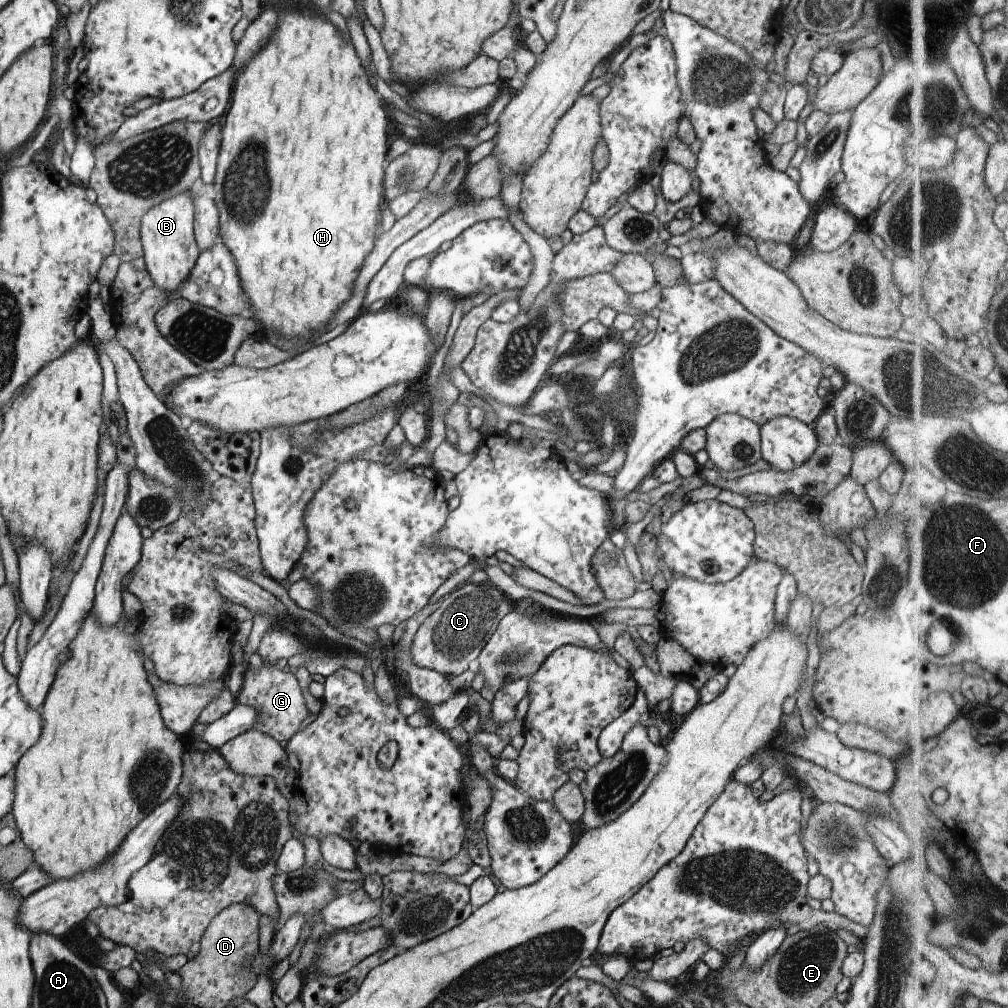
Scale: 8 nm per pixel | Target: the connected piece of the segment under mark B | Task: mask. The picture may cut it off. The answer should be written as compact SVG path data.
M190 191L178 194L174 198L164 200L162 204L150 208L141 220L141 244L147 272L152 282L175 295L180 284L190 276L194 264L197 264L200 250L195 240L194 230L194 198Z

